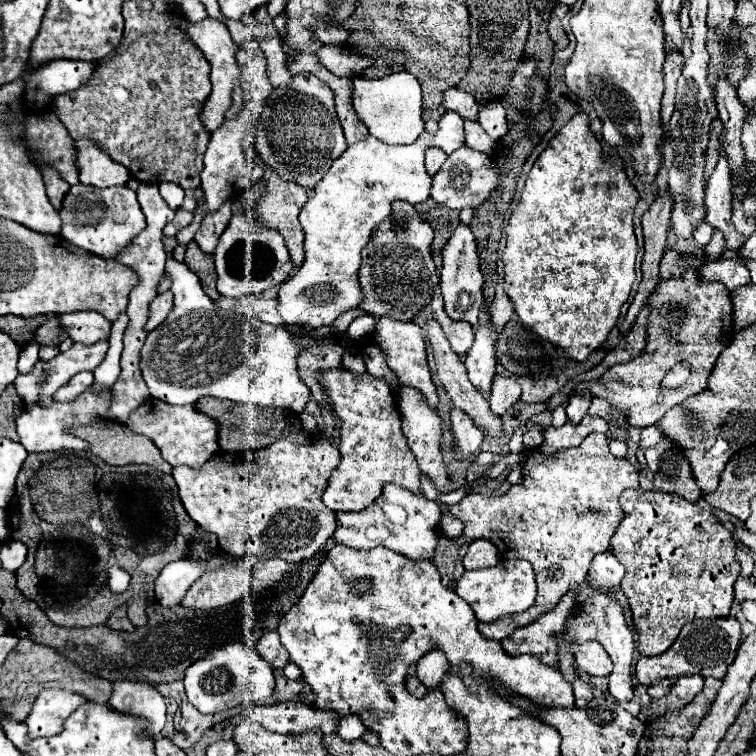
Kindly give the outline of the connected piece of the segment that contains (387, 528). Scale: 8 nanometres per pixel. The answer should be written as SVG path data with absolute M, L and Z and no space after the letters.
M384 484L382 494L374 504L370 504L370 508L362 512L338 512L338 528L332 540L336 544L346 544L358 550L372 550L376 546L386 546L412 560L420 560L420 558L430 560L438 544L436 526L440 522L440 516L442 510L438 502L412 494L400 484Z

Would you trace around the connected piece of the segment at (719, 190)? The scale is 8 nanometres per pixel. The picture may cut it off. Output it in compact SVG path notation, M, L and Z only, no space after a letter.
M720 154L718 166L714 174L708 178L706 184L706 222L718 228L724 236L728 250L740 250L740 246L746 242L746 236L736 232L730 216L732 216L732 180L726 156Z

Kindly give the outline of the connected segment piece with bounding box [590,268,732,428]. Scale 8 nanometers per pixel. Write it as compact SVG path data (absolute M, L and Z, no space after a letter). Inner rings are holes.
M696 268L684 270L680 278L668 278L656 286L648 298L650 314L646 324L646 346L638 358L612 366L604 376L592 382L590 392L608 400L628 418L630 426L646 428L662 420L662 416L682 404L684 398L700 394L708 386L708 376L716 358L732 340L732 300L722 282L700 278ZM678 362L690 364L690 380L672 392L660 392L666 370Z

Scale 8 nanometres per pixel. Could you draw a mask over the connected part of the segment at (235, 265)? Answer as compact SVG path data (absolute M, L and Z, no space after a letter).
M240 200L234 202L234 216L220 236L220 242L216 246L214 262L216 262L216 274L218 274L218 292L222 296L230 298L242 298L248 294L264 292L272 286L280 286L292 276L294 262L290 260L290 254L286 250L284 238L278 230L260 228L258 224L250 222L248 212L240 212Z

